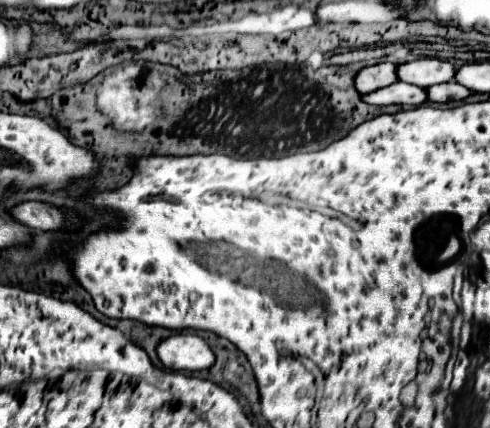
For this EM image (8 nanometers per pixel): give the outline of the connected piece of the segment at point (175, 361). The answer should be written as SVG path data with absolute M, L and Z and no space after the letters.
M174 334L158 344L158 356L170 370L208 370L216 356L210 344L196 334Z

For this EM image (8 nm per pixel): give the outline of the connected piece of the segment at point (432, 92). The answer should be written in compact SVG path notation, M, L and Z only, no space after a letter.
M444 82L444 84L438 84L438 86L430 86L428 88L428 100L432 102L448 102L448 100L464 100L468 98L470 92L468 88L460 86L458 82Z

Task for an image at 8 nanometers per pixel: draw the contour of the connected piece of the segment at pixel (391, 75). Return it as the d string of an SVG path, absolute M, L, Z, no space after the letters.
M374 64L374 66L362 68L356 78L356 90L360 94L370 94L378 88L394 84L398 80L396 68L398 68L396 64Z

